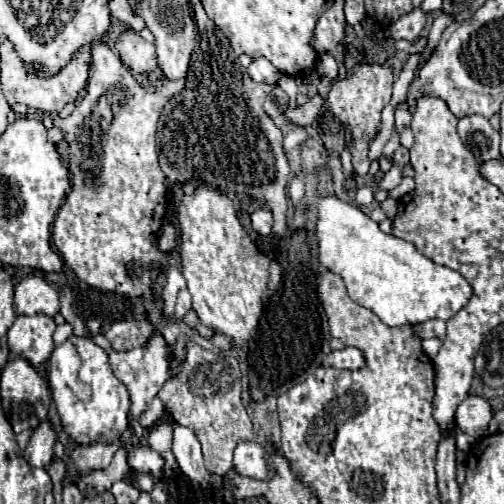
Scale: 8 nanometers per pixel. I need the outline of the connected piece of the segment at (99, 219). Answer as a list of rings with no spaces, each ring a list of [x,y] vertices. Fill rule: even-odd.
[[[94,42],[92,74],[88,80],[86,96],[76,106],[72,118],[54,118],[54,126],[64,132],[64,140],[68,142],[68,170],[72,178],[72,188],[66,194],[66,200],[60,206],[52,226],[54,246],[58,248],[64,264],[70,266],[82,282],[98,290],[118,292],[126,296],[150,296],[152,284],[158,276],[158,272],[154,270],[170,270],[166,254],[158,248],[158,231],[166,214],[166,176],[158,166],[156,124],[160,120],[164,104],[174,94],[182,92],[184,86],[185,79],[178,82],[166,80],[160,88],[146,90],[136,82],[130,68],[122,64],[116,52],[112,52],[104,42]],[[86,156],[96,162],[98,170],[82,170],[80,164],[86,160]]]

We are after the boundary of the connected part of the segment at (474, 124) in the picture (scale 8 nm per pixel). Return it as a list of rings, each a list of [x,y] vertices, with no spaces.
[[[466,116],[458,120],[458,134],[478,162],[500,160],[500,132],[484,116]]]

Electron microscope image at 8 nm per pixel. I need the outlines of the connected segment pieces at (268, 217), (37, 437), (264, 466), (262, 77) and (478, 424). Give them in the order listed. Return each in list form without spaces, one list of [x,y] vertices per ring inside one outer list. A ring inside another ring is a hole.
[[[260,208],[252,214],[252,228],[262,234],[268,236],[272,232],[272,212],[268,208]]]
[[[44,420],[38,430],[34,430],[24,458],[28,460],[28,464],[32,466],[46,466],[52,458],[54,458],[54,444],[58,440],[58,434],[54,430],[54,426],[50,424],[50,420]]]
[[[240,442],[234,450],[234,470],[240,476],[266,480],[268,478],[268,454],[258,442]]]
[[[266,58],[252,60],[252,64],[246,68],[246,72],[250,74],[250,78],[254,82],[266,82],[266,84],[274,84],[282,76]]]
[[[474,394],[466,396],[456,410],[456,426],[474,438],[482,438],[488,434],[490,418],[492,418],[492,408],[488,400]]]

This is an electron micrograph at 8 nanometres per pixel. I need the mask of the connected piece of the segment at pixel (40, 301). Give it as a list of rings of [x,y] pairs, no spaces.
[[[26,276],[14,294],[16,314],[46,314],[54,316],[60,312],[60,300],[54,286],[50,286],[42,276]]]

